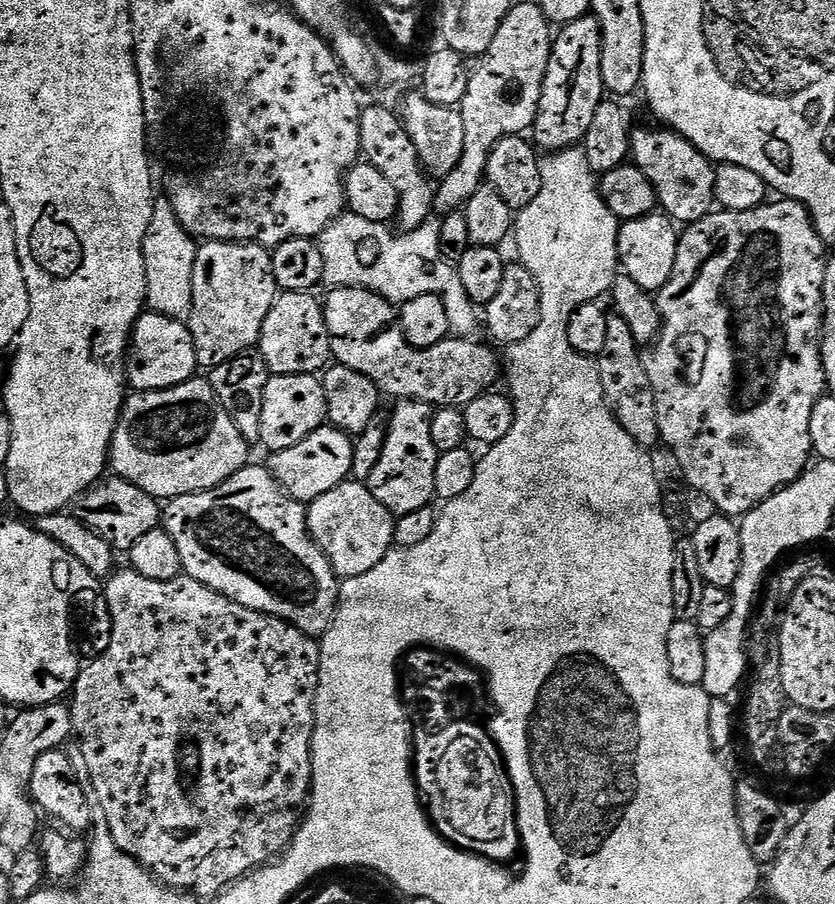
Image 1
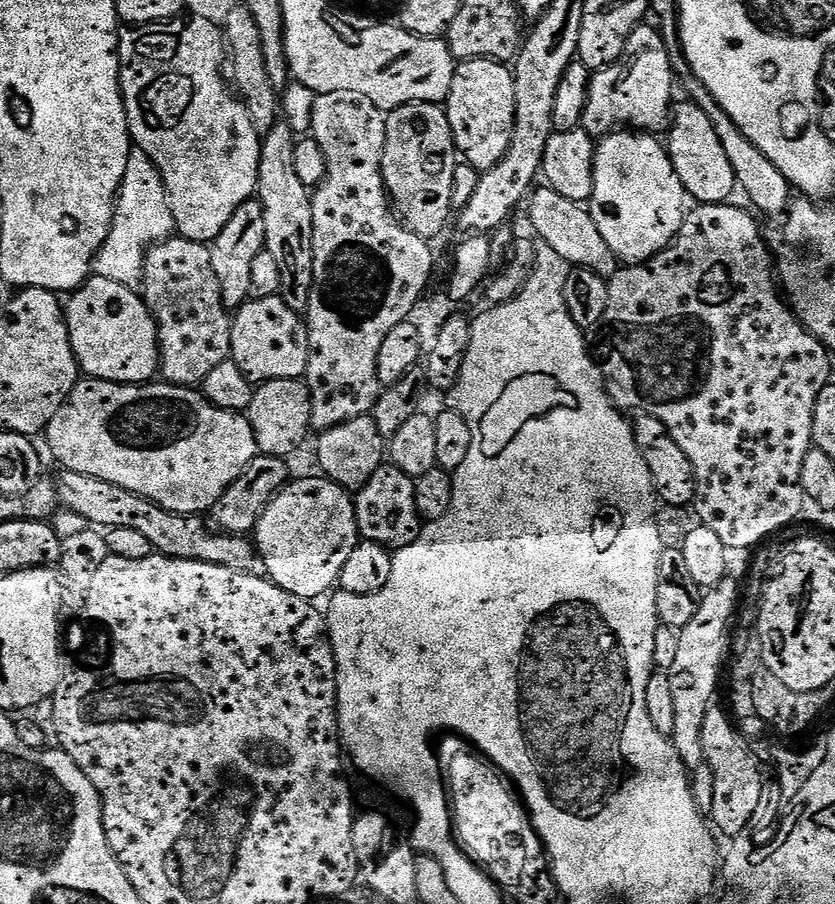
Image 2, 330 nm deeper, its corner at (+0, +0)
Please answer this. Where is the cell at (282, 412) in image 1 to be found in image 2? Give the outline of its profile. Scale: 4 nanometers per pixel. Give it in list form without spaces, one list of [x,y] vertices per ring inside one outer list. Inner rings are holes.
[[[303,379],[266,380],[253,391],[246,415],[254,430],[257,449],[266,456],[288,458],[291,457],[291,452],[296,452],[303,446],[304,439],[310,433],[311,413],[312,399]]]

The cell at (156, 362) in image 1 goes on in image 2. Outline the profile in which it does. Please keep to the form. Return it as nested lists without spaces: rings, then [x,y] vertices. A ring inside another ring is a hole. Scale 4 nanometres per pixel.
[[[93,275],[66,300],[66,321],[73,354],[79,371],[93,380],[109,380],[115,384],[146,384],[157,375],[160,366],[160,339],[156,333],[156,320],[144,305],[139,291],[110,282],[110,278]]]

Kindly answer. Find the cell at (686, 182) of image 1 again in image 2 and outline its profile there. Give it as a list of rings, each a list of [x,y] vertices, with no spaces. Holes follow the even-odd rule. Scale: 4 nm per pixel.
[[[645,22],[636,27],[634,34],[630,34],[626,42],[626,50],[609,68],[592,72],[582,127],[593,138],[603,138],[609,132],[617,130],[667,133],[674,111],[673,53],[668,52],[663,34],[658,29],[651,28],[650,24]]]

